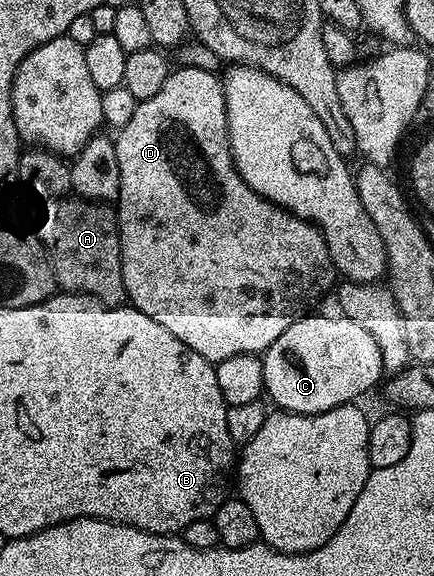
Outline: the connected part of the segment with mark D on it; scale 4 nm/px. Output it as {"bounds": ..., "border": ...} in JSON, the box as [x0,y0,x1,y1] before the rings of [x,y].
{"bounds":[116,68,336,365],"border":[[[178,68],[171,71],[168,82],[153,98],[139,100],[136,114],[128,126],[117,129],[116,158],[120,162],[120,194],[116,201],[118,217],[118,237],[122,247],[122,273],[126,287],[126,300],[133,307],[140,309],[152,322],[160,322],[164,330],[176,334],[184,346],[188,346],[196,354],[200,354],[211,364],[216,365],[224,358],[232,358],[236,354],[265,354],[268,346],[292,326],[292,322],[303,315],[326,291],[336,284],[334,259],[328,254],[328,246],[322,237],[322,231],[309,220],[301,220],[291,216],[285,208],[273,204],[252,191],[234,169],[234,155],[230,152],[228,138],[228,122],[226,121],[226,99],[221,79],[213,76],[206,68]]]}

